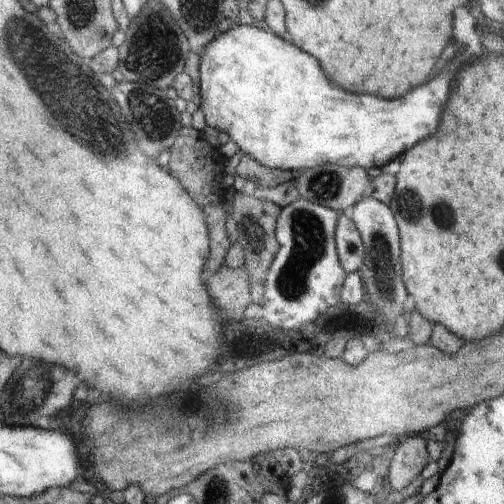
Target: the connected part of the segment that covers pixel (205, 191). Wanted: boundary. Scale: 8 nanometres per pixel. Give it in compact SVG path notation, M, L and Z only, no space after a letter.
M192 125L181 127L176 142L170 148L170 160L166 166L172 176L179 178L180 184L195 199L196 204L207 214L210 230L211 252L207 260L208 272L224 268L228 251L232 248L232 232L228 232L228 220L232 220L232 212L228 212L228 165L229 158L220 151L220 146L212 144L208 136L200 128Z

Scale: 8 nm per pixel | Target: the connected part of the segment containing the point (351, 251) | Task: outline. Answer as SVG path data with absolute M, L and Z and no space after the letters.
M339 213L335 228L335 244L338 246L340 264L347 271L359 271L366 258L366 244L362 244L362 234L355 222Z

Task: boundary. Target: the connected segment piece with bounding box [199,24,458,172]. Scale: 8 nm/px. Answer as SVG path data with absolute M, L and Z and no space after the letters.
M231 26L206 44L200 56L201 106L208 126L231 136L241 154L253 156L268 168L283 171L308 170L316 164L336 163L344 167L382 168L404 148L432 136L438 130L444 104L450 98L450 78L458 62L450 62L424 88L408 92L400 100L384 100L368 94L354 94L330 82L318 60L296 48L276 33L255 26Z

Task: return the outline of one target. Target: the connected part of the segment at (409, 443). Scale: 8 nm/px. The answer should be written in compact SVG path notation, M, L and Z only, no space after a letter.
M424 435L409 436L396 445L386 480L393 490L406 488L431 461Z

